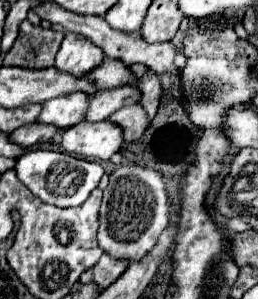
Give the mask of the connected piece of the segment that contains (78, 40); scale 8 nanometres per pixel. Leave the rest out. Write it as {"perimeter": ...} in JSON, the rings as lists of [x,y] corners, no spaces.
{"perimeter":[[[67,32],[61,42],[61,50],[57,52],[55,68],[59,72],[67,72],[81,78],[89,74],[93,68],[97,68],[101,60],[103,60],[101,48],[93,46],[93,42],[89,42],[87,38],[81,38],[79,34]]]}

